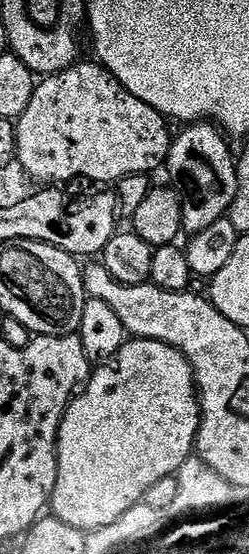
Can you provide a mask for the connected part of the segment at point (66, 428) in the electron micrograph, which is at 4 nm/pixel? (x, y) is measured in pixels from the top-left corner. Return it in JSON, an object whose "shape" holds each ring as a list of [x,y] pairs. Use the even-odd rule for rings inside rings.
{"shape":[[[130,338],[113,353],[113,356],[114,360],[100,365],[99,368],[97,365],[93,369],[92,375],[85,381],[84,387],[66,407],[66,413],[58,431],[58,473],[56,474],[56,486],[54,492],[50,495],[48,508],[57,520],[68,522],[68,526],[76,526],[81,532],[87,534],[95,532],[97,528],[112,526],[112,522],[116,522],[116,518],[120,518],[120,514],[124,514],[124,510],[143,503],[147,490],[154,486],[156,482],[178,473],[183,462],[195,455],[197,430],[201,422],[201,406],[199,404],[198,388],[194,382],[193,366],[180,349],[173,348],[172,345],[168,345],[164,341]]]}

